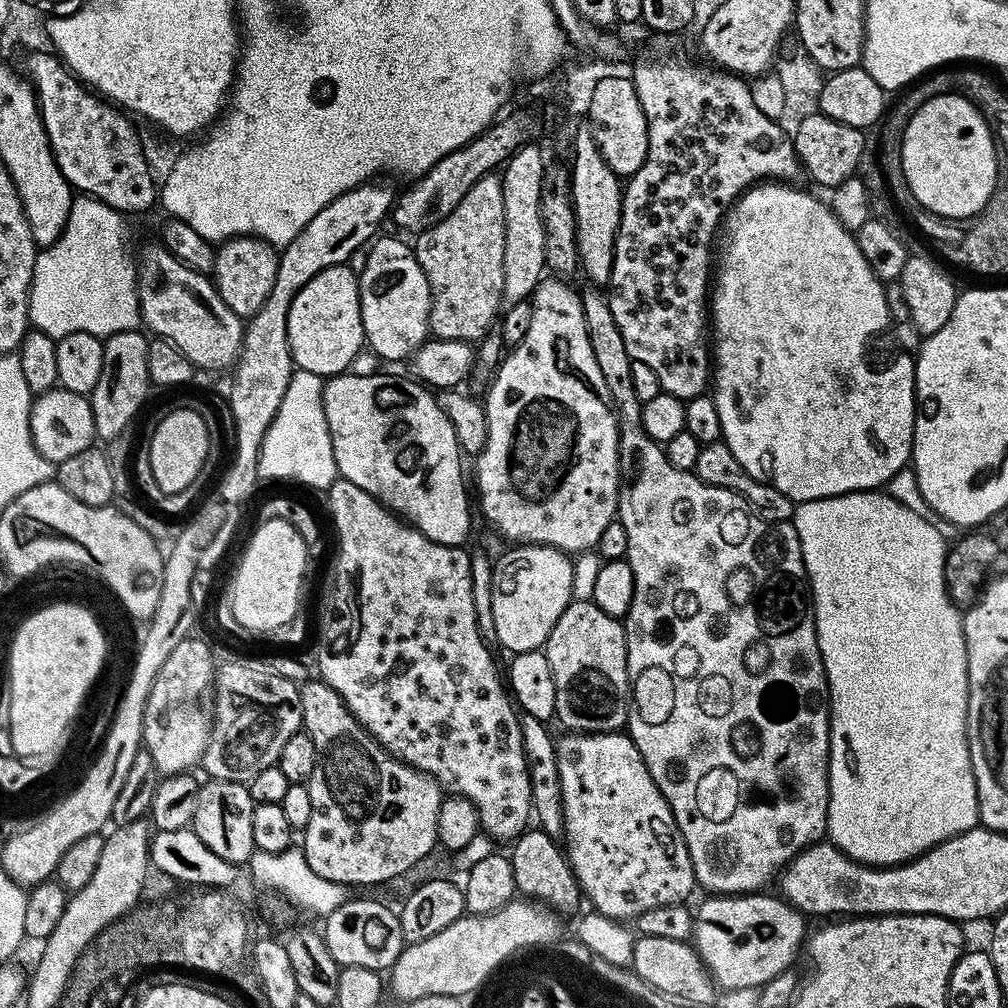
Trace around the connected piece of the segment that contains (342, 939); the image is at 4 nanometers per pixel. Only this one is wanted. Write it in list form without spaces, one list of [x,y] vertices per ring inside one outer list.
[[[349,898],[334,914],[330,914],[323,921],[322,935],[330,954],[334,954],[337,964],[341,966],[366,966],[366,970],[374,970],[383,973],[391,969],[394,961],[400,957],[400,951],[406,947],[406,941],[402,934],[399,915],[391,912],[380,900],[356,900]]]

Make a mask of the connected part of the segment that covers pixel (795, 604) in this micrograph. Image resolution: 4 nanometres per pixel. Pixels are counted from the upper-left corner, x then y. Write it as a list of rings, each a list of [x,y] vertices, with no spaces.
[[[596,286],[585,289],[580,292],[580,301],[586,318],[586,330],[594,350],[594,358],[598,361],[598,370],[602,370],[602,378],[606,378],[606,390],[610,390],[613,405],[618,406],[622,477],[618,519],[626,529],[626,559],[634,574],[634,598],[628,607],[627,616],[622,620],[630,681],[626,735],[632,739],[634,746],[638,746],[638,754],[642,754],[646,770],[650,770],[650,778],[654,778],[658,790],[666,798],[674,814],[678,830],[686,842],[690,862],[694,866],[697,885],[701,889],[704,887],[705,893],[708,894],[756,894],[767,889],[764,887],[771,880],[773,883],[783,868],[803,848],[817,843],[828,831],[828,679],[818,646],[816,614],[812,611],[812,593],[808,573],[804,571],[802,546],[795,523],[767,524],[736,492],[702,482],[702,478],[698,478],[695,471],[674,470],[674,466],[670,466],[663,447],[654,443],[640,425],[642,401],[638,394],[634,394],[633,383],[630,382],[633,360],[630,354],[626,354],[626,345],[623,344],[622,334],[618,331],[618,322],[614,322],[614,314],[610,314],[607,295]]]

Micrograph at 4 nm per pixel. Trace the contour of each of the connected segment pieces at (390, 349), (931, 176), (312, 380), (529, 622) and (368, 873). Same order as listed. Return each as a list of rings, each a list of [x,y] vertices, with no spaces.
[[[381,235],[373,239],[367,249],[368,257],[364,260],[364,269],[359,269],[360,281],[360,313],[362,314],[362,326],[364,327],[364,339],[367,347],[373,348],[384,360],[407,361],[425,340],[429,339],[430,310],[432,309],[432,295],[430,286],[426,282],[426,274],[422,274],[422,266],[418,266],[416,253],[408,248],[400,240],[392,236]]]
[[[935,96],[921,104],[904,131],[900,157],[914,198],[937,216],[959,218],[981,212],[996,189],[998,153],[992,131],[965,96]]]
[[[293,371],[286,398],[282,398],[282,406],[278,406],[278,414],[274,414],[260,447],[259,475],[264,480],[297,480],[308,488],[327,490],[338,479],[322,402],[324,381],[325,377],[318,374]]]
[[[521,544],[512,546],[509,552],[504,552],[500,557],[496,556],[494,560],[494,570],[492,574],[492,600],[494,627],[497,630],[497,638],[499,647],[509,648],[509,653],[517,652],[534,652],[543,649],[544,643],[548,641],[550,630],[554,630],[554,622],[558,622],[558,618],[562,618],[562,610],[566,610],[566,606],[572,603],[574,593],[572,593],[572,564],[569,553],[559,552],[556,548],[551,548],[545,544]]]
[[[313,678],[308,685],[300,688],[300,705],[303,731],[308,733],[310,742],[314,742],[316,751],[314,774],[310,774],[307,782],[312,807],[310,822],[302,830],[302,847],[310,870],[339,884],[384,886],[394,877],[410,870],[419,859],[433,855],[438,844],[438,806],[442,799],[442,789],[434,777],[395,760],[357,722],[339,694],[323,680]]]

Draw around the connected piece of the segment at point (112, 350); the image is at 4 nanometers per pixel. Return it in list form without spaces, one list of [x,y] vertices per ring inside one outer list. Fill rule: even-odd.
[[[143,331],[116,332],[104,340],[102,354],[102,375],[98,386],[90,394],[96,435],[102,441],[120,436],[128,428],[128,423],[136,416],[136,411],[148,396],[148,346],[150,340]]]

